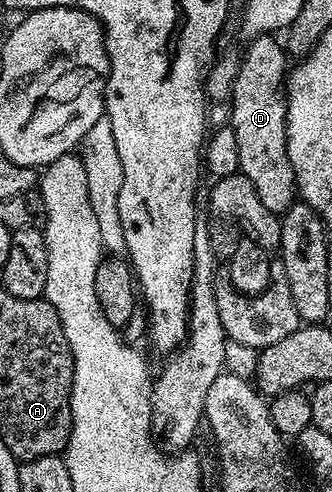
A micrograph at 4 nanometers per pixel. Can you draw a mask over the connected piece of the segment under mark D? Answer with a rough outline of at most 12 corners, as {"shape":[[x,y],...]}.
{"shape":[[250,40],[232,85],[239,171],[282,216],[297,202],[287,152],[289,56]]}

